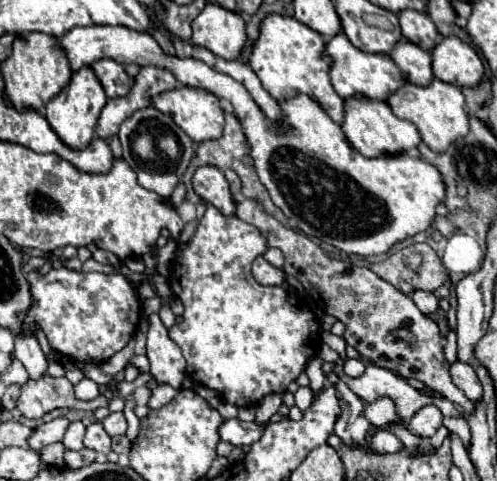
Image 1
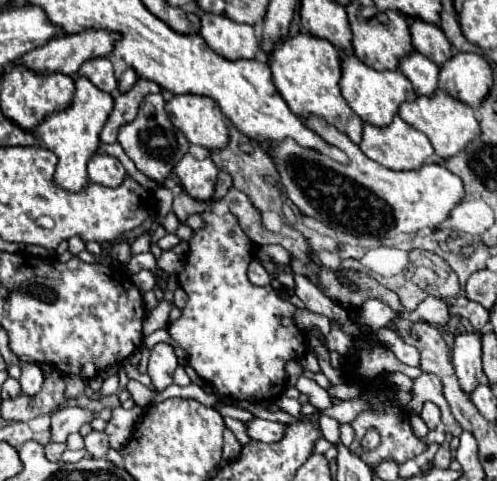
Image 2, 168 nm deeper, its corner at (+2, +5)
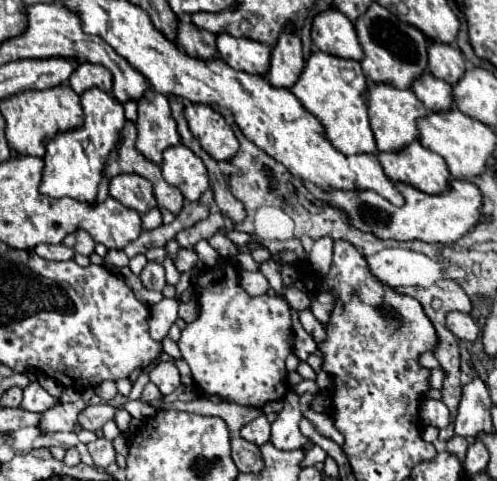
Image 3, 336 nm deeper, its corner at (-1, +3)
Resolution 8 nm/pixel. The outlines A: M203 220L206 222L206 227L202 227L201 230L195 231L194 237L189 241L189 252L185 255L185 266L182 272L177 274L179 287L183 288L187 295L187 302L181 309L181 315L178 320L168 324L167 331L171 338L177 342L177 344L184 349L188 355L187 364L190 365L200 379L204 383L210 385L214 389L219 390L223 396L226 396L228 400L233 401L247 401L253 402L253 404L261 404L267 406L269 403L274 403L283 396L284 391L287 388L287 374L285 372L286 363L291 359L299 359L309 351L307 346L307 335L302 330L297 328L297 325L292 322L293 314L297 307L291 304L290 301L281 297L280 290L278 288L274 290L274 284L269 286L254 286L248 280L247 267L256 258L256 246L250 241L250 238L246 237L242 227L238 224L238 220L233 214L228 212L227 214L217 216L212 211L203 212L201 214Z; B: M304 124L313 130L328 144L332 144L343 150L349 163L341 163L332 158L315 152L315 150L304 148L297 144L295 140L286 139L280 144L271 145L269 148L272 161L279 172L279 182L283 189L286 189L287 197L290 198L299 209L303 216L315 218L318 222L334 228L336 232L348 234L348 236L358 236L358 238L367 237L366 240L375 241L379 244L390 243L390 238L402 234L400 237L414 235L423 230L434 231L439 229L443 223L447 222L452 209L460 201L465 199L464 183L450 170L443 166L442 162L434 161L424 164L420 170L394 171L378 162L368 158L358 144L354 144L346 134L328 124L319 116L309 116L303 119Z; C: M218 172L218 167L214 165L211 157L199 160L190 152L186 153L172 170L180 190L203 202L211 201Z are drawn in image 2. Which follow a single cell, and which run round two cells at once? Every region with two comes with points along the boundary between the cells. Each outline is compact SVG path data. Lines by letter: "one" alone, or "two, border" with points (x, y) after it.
A: one
B: one
C: one

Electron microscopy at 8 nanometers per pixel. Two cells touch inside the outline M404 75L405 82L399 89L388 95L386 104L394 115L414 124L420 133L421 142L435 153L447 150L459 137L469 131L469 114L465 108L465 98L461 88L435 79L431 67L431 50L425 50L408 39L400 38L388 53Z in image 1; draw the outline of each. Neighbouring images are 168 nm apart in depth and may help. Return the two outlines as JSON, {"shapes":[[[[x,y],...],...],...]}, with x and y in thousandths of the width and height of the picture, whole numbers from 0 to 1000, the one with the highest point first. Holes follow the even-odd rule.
{"shapes":[[[[805,79],[781,110],[781,119],[805,141],[815,166],[855,179],[875,162],[867,139],[867,104],[855,104],[821,81]]],[[[873,162],[855,179],[815,166],[799,189],[781,198],[777,216],[797,243],[833,258],[845,277],[847,295],[875,318],[899,312],[905,299],[924,285],[934,285],[944,272],[944,237],[936,225],[936,204],[928,183],[885,164]]]]}

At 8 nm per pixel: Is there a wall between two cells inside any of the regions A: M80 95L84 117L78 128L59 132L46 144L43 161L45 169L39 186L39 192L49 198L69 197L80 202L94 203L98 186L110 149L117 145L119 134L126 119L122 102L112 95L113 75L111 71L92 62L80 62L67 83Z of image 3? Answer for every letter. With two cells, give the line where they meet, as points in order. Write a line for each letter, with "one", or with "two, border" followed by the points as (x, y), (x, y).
A: two, border (111, 93), (103, 91), (98, 87), (91, 87), (79, 94)

